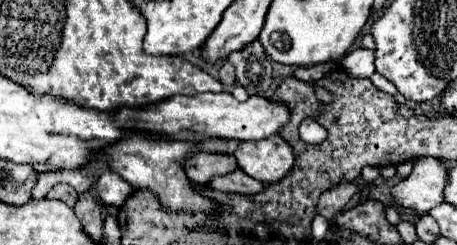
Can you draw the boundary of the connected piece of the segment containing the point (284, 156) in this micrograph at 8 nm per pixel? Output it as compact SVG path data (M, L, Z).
M278 134L258 142L240 142L234 156L240 170L264 184L282 180L288 174L288 168L292 168L294 160L290 144Z

